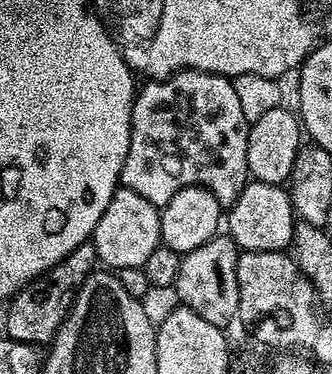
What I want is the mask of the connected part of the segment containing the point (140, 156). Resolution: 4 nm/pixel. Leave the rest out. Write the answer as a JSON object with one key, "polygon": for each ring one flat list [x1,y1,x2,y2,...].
{"polygon":[[176,71,167,79,146,82,146,87,136,92,131,113,131,141,125,164,121,170,120,186,147,197,159,209,175,193,185,187,205,187,216,197,222,208,233,206,239,193,243,193,251,176,247,165,247,141,251,126,243,117,235,85,227,75,213,75,209,71]]}

